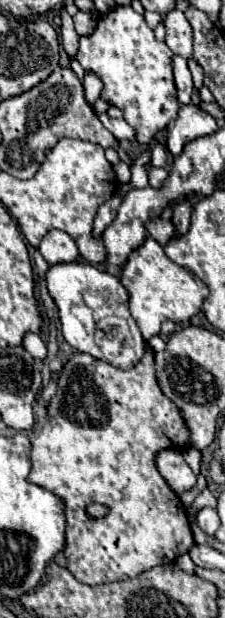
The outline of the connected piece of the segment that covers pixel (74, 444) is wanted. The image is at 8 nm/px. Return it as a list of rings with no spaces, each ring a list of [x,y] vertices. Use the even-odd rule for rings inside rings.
[[[146,348],[146,356],[132,368],[114,368],[90,354],[78,352],[62,370],[58,390],[48,404],[48,416],[42,428],[32,434],[32,470],[30,484],[42,486],[56,494],[66,506],[66,546],[64,554],[68,570],[74,578],[88,586],[108,584],[138,576],[158,564],[172,564],[194,544],[186,508],[160,476],[154,456],[164,448],[176,446],[172,438],[182,438],[182,450],[188,446],[188,430],[176,404],[166,398],[156,382],[154,354]],[[90,504],[104,504],[110,512],[104,518],[88,514]]]

